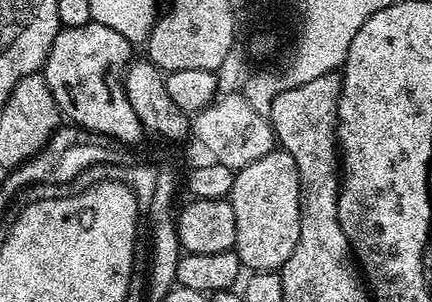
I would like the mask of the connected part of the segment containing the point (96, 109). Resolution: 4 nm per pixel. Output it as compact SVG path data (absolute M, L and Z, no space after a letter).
M93 20L80 28L59 29L46 57L44 77L61 117L121 144L144 138L142 121L122 87L122 75L132 61L130 50L132 43L120 36L120 32Z

